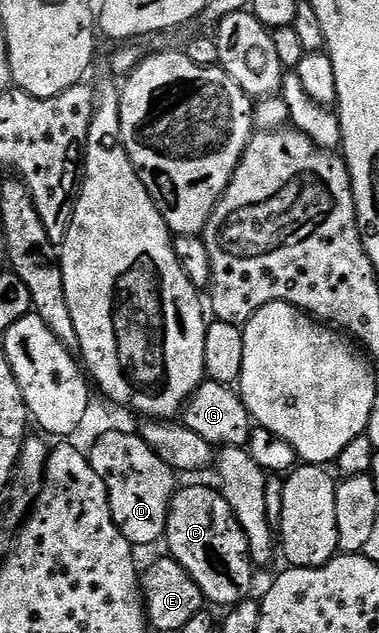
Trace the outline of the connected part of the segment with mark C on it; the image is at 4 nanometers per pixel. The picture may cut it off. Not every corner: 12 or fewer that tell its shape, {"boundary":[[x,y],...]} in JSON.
{"boundary":[[215,487],[168,508],[171,559],[209,605],[253,595],[252,556]]}

